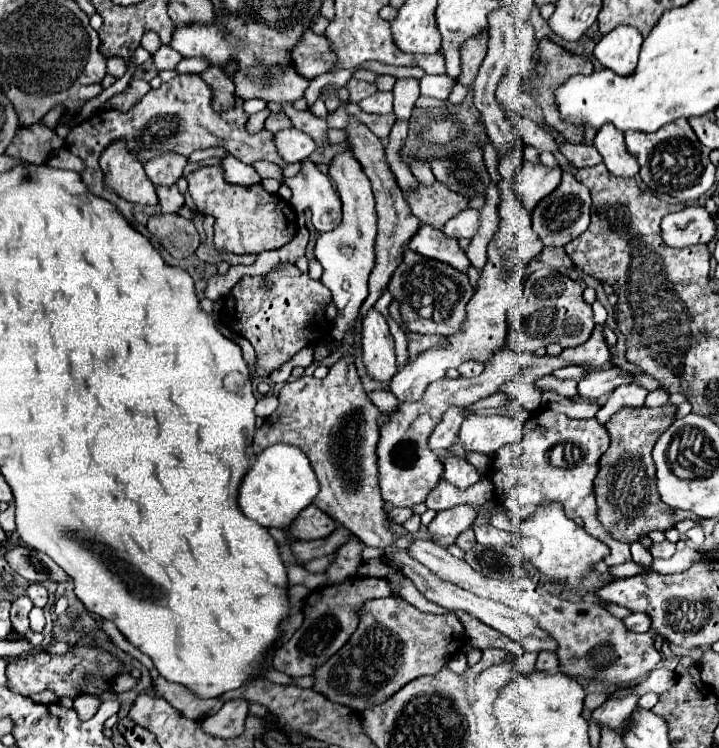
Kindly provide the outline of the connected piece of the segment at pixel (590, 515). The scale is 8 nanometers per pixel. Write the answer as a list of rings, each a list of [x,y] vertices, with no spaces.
[[[542,412],[538,416],[532,422],[536,428],[524,428],[524,436],[518,442],[502,446],[494,454],[488,476],[494,482],[496,500],[508,510],[512,524],[522,522],[522,518],[526,518],[536,508],[536,504],[558,500],[564,506],[566,516],[582,518],[588,534],[610,546],[610,554],[606,556],[608,566],[630,562],[630,544],[610,538],[610,534],[606,534],[606,530],[602,530],[596,520],[592,482],[598,472],[598,458],[610,444],[606,426],[602,426],[596,418],[572,420],[556,412]]]

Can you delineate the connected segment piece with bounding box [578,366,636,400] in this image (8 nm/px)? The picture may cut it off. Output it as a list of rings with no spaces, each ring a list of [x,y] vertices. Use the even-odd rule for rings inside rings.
[[[610,366],[610,368],[604,368],[604,370],[594,370],[578,382],[578,396],[588,398],[588,400],[596,400],[602,394],[608,394],[608,392],[616,390],[618,386],[630,384],[634,380],[636,378],[630,372],[626,372],[618,366]]]

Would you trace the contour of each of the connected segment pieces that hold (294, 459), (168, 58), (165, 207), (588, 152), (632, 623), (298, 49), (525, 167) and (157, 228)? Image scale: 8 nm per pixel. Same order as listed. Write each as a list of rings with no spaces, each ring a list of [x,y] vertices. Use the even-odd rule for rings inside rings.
[[[274,444],[256,456],[254,466],[246,472],[238,488],[238,506],[244,516],[256,520],[262,526],[286,528],[300,510],[304,510],[318,494],[318,480],[310,466],[310,460],[302,450],[290,444]]]
[[[160,46],[152,58],[158,70],[174,70],[182,60],[182,54],[178,54],[172,46]]]
[[[158,186],[156,188],[156,194],[158,194],[158,200],[160,200],[160,206],[162,206],[162,212],[178,212],[180,206],[184,204],[184,198],[182,194],[178,192],[178,186]]]
[[[556,134],[558,142],[562,144],[560,150],[562,154],[576,166],[576,168],[590,168],[602,162],[602,156],[594,146],[580,146],[580,144],[570,144],[562,138],[562,134]]]
[[[644,612],[630,614],[628,618],[624,618],[624,622],[626,622],[626,628],[634,630],[634,632],[648,632],[652,628],[652,618]]]
[[[310,28],[302,32],[300,40],[290,50],[290,60],[294,70],[302,78],[314,78],[318,74],[330,72],[334,54],[330,52],[330,42],[324,36],[314,34]]]
[[[530,162],[522,164],[516,178],[516,192],[528,214],[534,212],[534,208],[542,198],[546,198],[550,192],[556,190],[560,182],[560,174],[562,174],[560,168],[546,170],[546,166],[542,164],[530,164]]]
[[[156,214],[148,220],[148,230],[160,238],[174,258],[188,258],[200,244],[200,234],[194,222],[180,214]]]

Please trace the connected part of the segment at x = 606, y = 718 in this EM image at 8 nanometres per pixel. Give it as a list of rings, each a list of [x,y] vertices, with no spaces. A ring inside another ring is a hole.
[[[630,696],[624,700],[606,700],[600,708],[596,708],[592,712],[592,718],[594,718],[594,722],[598,722],[604,728],[616,730],[626,720],[626,714],[630,714],[630,710],[634,710],[636,702],[638,702],[638,696]]]

